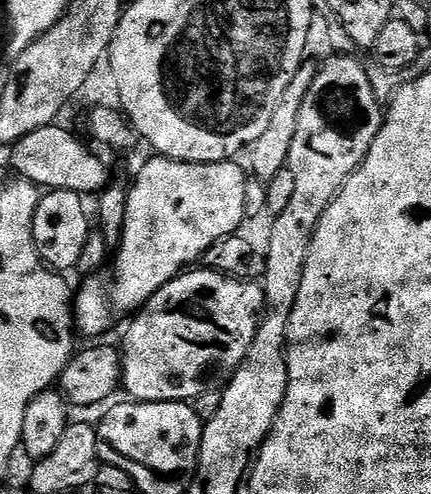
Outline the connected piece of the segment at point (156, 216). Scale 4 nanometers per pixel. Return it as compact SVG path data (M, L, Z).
M155 155L138 172L134 185L128 188L128 210L124 214L124 230L122 241L112 256L112 267L93 276L87 276L81 281L82 289L77 289L72 300L72 315L77 331L86 336L102 338L114 324L117 316L125 312L137 313L146 307L146 303L164 287L169 280L174 279L183 270L203 259L206 251L216 242L226 236L237 233L242 220L247 217L244 206L244 186L248 172L233 159L221 160L215 164L193 164L170 160L167 156Z

